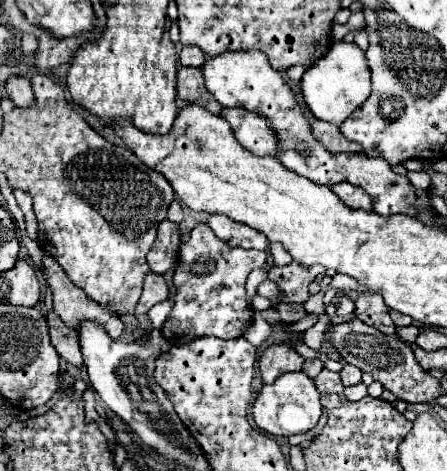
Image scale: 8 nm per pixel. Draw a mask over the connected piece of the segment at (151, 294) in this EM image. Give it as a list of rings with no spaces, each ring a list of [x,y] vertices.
[[[148,274],[144,280],[144,290],[136,306],[136,314],[146,314],[154,304],[170,298],[170,290],[166,280],[160,274]]]

